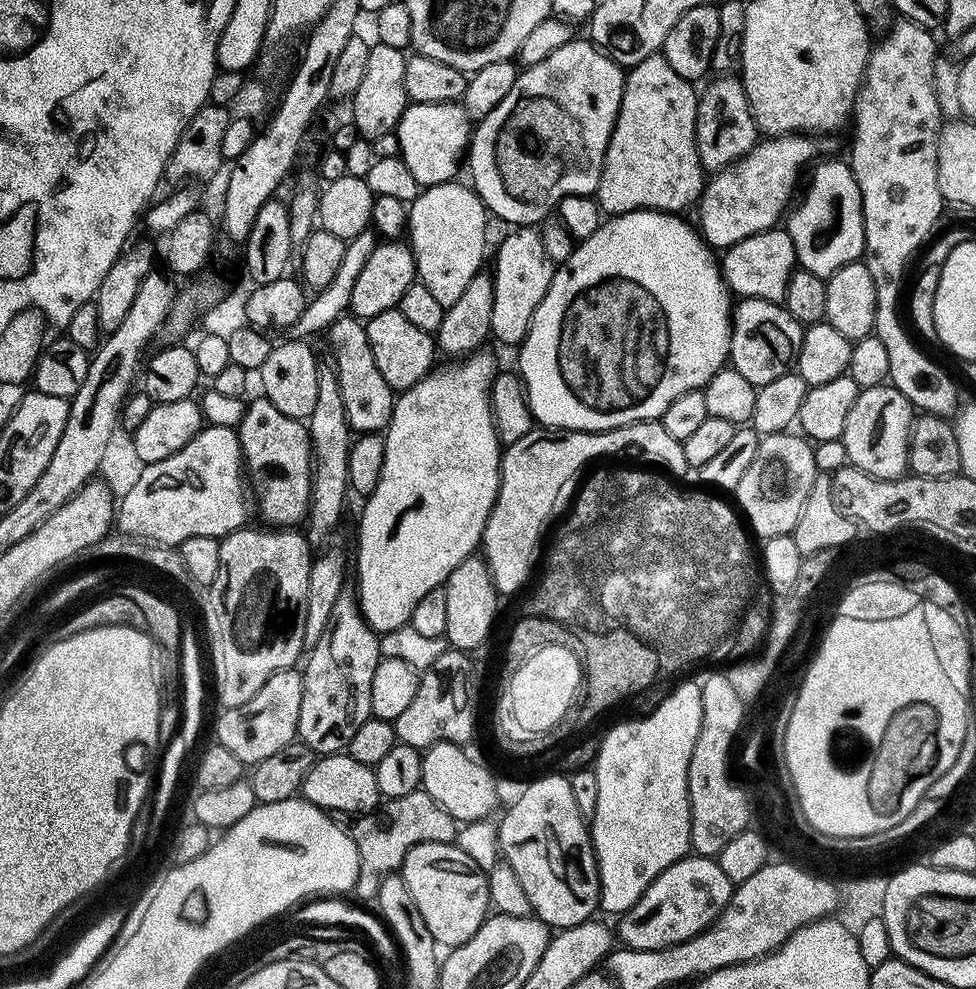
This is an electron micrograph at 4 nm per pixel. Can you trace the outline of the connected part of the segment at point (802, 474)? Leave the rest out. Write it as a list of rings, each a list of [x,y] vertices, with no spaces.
[[[792,433],[765,435],[757,443],[754,460],[734,490],[747,527],[752,532],[756,531],[760,538],[792,533],[798,514],[802,514],[802,506],[810,494],[810,486],[814,486],[818,475],[813,445],[805,437]]]

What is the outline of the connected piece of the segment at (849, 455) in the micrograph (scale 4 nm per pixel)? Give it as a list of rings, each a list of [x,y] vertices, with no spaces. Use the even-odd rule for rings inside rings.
[[[882,383],[877,388],[861,390],[854,406],[850,406],[850,414],[846,414],[842,443],[847,463],[876,480],[897,480],[905,475],[909,471],[908,432],[913,419],[912,403],[897,388]]]

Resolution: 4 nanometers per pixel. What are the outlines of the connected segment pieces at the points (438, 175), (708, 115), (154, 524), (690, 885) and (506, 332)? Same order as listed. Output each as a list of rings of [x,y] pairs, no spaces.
[[[456,102],[409,103],[396,124],[395,133],[400,142],[400,155],[421,186],[447,184],[455,177],[452,175],[462,168],[470,143],[470,119],[463,107]]]
[[[720,74],[696,101],[696,145],[705,173],[715,174],[742,158],[758,142],[756,119],[746,98],[743,79],[736,74]]]
[[[205,425],[201,427],[200,432],[194,436],[177,452],[172,452],[162,462],[154,462],[144,465],[142,474],[139,475],[138,482],[131,487],[130,492],[123,498],[119,499],[118,511],[114,516],[114,524],[123,535],[131,538],[139,538],[144,542],[155,542],[160,546],[178,546],[182,542],[186,542],[186,538],[198,538],[199,536],[214,536],[223,538],[232,532],[237,532],[239,528],[245,527],[249,523],[248,520],[248,496],[250,500],[250,492],[244,489],[244,480],[240,477],[244,468],[241,448],[239,446],[238,433],[233,428],[218,427],[216,425]]]
[[[689,854],[674,862],[650,886],[646,894],[619,917],[618,940],[634,950],[662,950],[686,942],[720,916],[732,897],[733,882],[722,872],[722,866],[710,856]]]
[[[520,226],[500,244],[496,252],[496,268],[491,269],[494,282],[494,314],[492,315],[491,339],[500,344],[523,344],[534,318],[534,310],[546,298],[554,271],[554,261],[542,246],[539,231],[532,226]]]

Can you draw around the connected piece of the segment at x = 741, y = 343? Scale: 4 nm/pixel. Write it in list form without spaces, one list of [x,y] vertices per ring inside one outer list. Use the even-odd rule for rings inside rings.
[[[744,298],[733,307],[732,333],[728,360],[746,382],[760,389],[787,372],[793,371],[796,356],[800,353],[805,325],[791,316],[783,303],[775,300]]]

